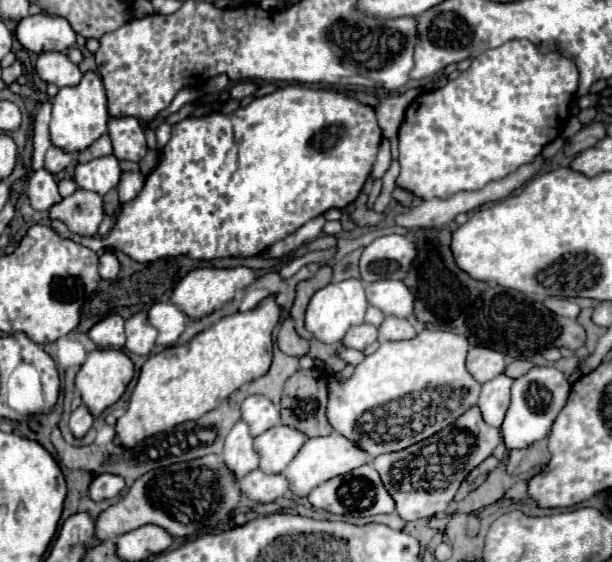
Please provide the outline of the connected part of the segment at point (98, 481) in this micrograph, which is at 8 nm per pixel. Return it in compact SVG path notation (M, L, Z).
M99 474L93 478L93 482L89 486L89 498L91 500L115 498L117 494L121 494L123 488L125 488L123 478L115 476L115 474Z

